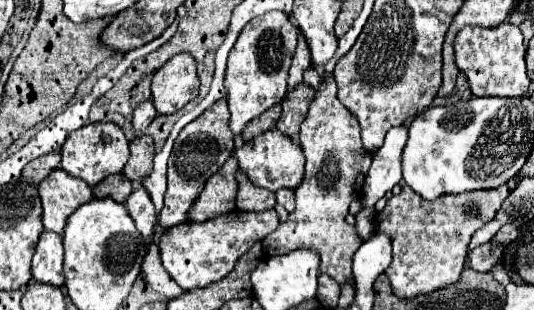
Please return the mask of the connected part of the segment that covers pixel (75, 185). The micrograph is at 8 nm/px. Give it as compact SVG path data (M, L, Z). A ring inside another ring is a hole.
M55 169L47 181L39 183L39 195L45 229L63 233L69 215L93 199L93 189L83 179L71 177L63 169Z

